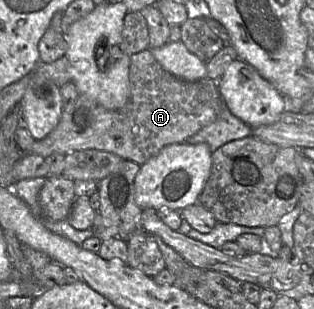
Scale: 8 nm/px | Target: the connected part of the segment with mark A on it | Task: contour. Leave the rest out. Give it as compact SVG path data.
M150 49L130 56L129 82L130 98L120 110L107 110L79 95L72 106L63 108L57 127L44 139L36 140L29 153L46 158L53 153L97 149L142 165L164 147L183 143L213 123L222 107L217 81L180 79L166 71Z

